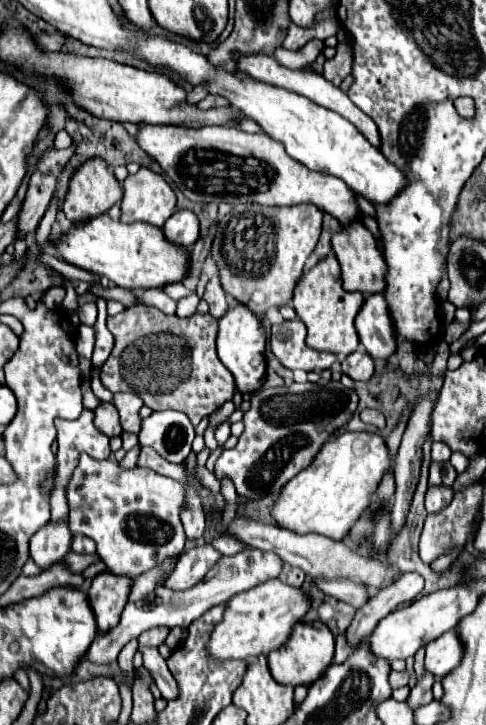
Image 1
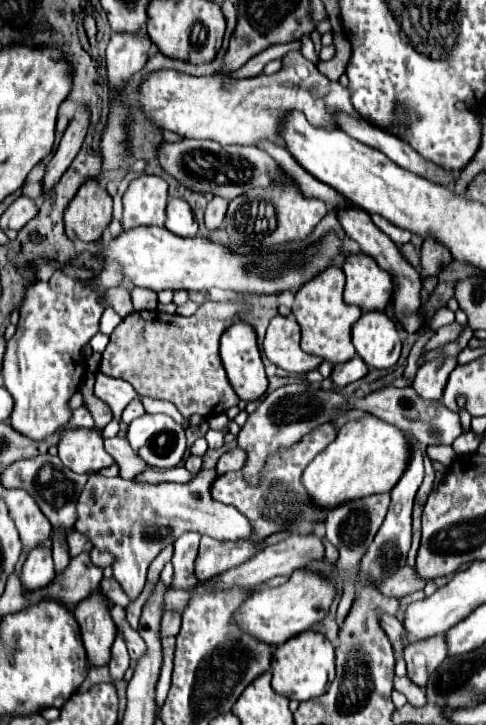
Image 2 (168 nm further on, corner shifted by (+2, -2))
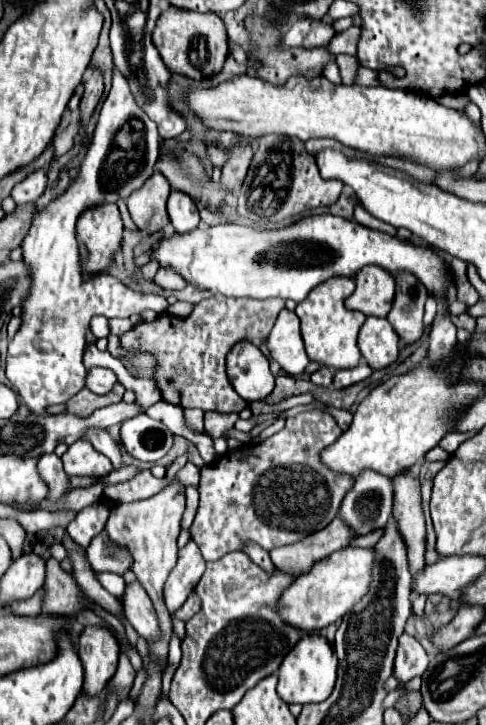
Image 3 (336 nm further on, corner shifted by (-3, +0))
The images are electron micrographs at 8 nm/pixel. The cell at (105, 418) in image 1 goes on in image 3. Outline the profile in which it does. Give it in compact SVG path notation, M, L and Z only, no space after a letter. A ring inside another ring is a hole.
M120 383L108 395L96 395L96 393L90 393L90 389L82 389L80 393L76 393L68 401L68 411L74 413L74 415L80 415L80 417L88 417L96 409L102 409L102 407L108 407L112 403L118 403L122 399L124 391L126 389Z

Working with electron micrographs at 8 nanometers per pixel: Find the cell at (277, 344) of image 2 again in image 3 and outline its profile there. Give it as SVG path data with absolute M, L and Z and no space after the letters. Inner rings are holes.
M282 309L270 335L268 335L270 357L290 375L300 375L308 367L304 341L300 335L300 321L294 311Z

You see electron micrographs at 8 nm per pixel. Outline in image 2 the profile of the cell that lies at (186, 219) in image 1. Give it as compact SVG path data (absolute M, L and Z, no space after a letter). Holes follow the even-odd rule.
M171 199L167 203L167 221L165 227L181 237L193 237L197 235L197 219L189 207L187 201L183 199Z

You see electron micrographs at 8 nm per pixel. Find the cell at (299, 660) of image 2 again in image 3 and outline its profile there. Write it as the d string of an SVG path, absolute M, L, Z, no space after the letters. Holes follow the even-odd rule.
M304 633L294 645L294 649L284 657L280 671L278 671L278 695L286 703L320 703L330 697L332 693L338 670L339 660L334 652L332 644L328 639L316 633Z

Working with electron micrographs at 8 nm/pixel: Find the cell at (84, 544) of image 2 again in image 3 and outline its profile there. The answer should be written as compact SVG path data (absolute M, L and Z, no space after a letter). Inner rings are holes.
M94 503L94 505L88 505L86 509L82 509L76 515L76 519L66 527L66 531L80 547L86 549L90 545L90 541L98 533L104 531L106 519L108 519L108 511L100 503Z

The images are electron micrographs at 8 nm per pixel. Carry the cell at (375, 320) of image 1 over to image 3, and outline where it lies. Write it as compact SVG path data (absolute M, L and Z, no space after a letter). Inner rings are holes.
M368 317L360 329L358 347L372 369L384 369L398 359L400 337L388 319Z

